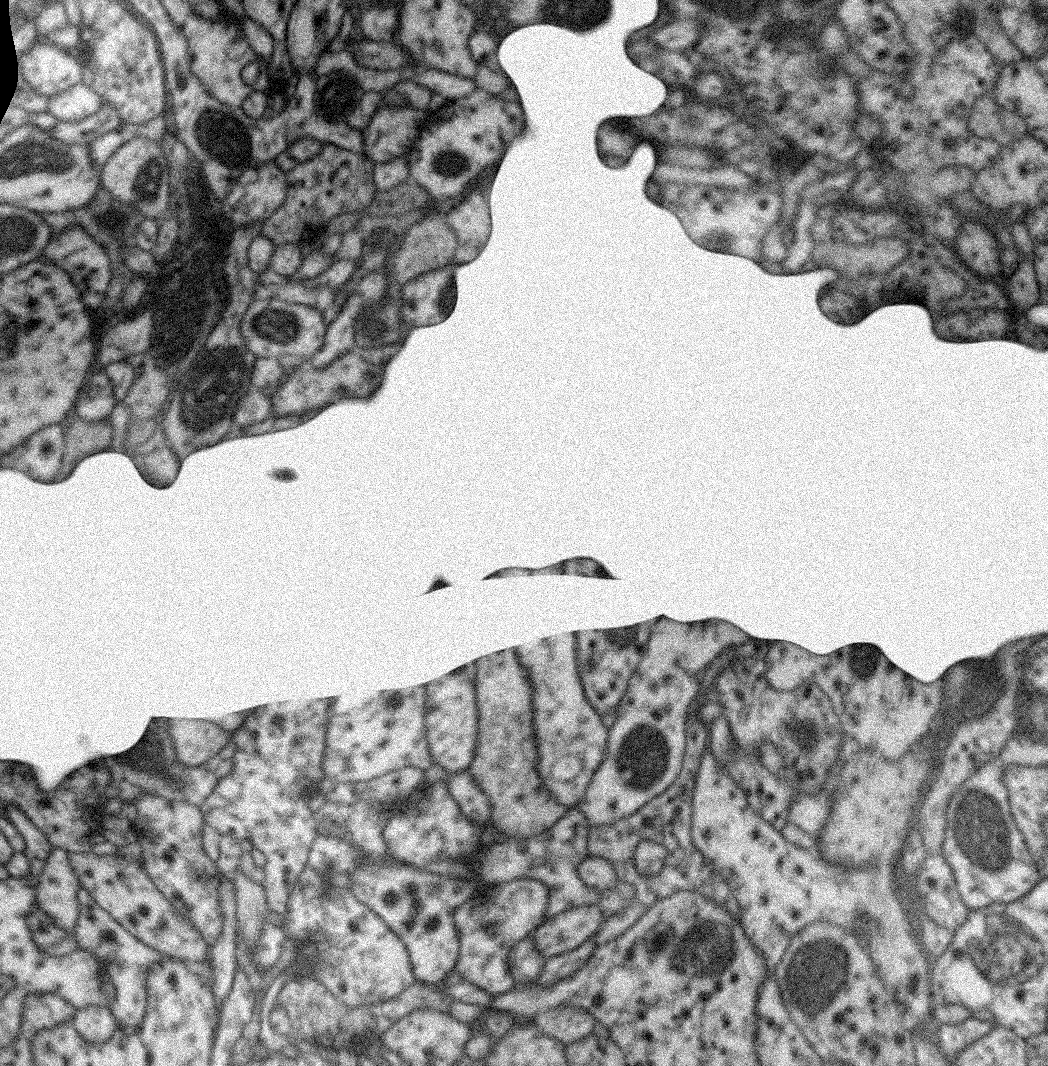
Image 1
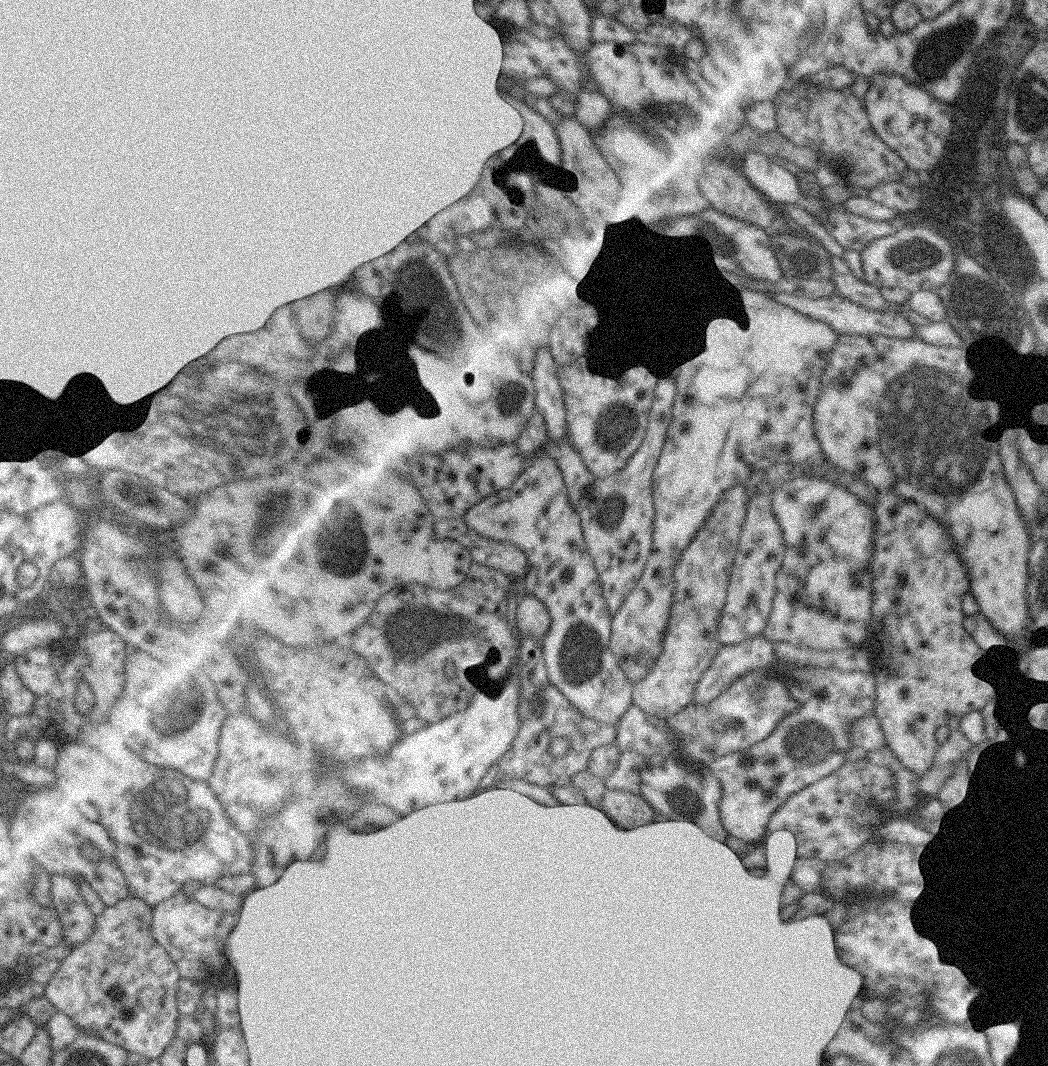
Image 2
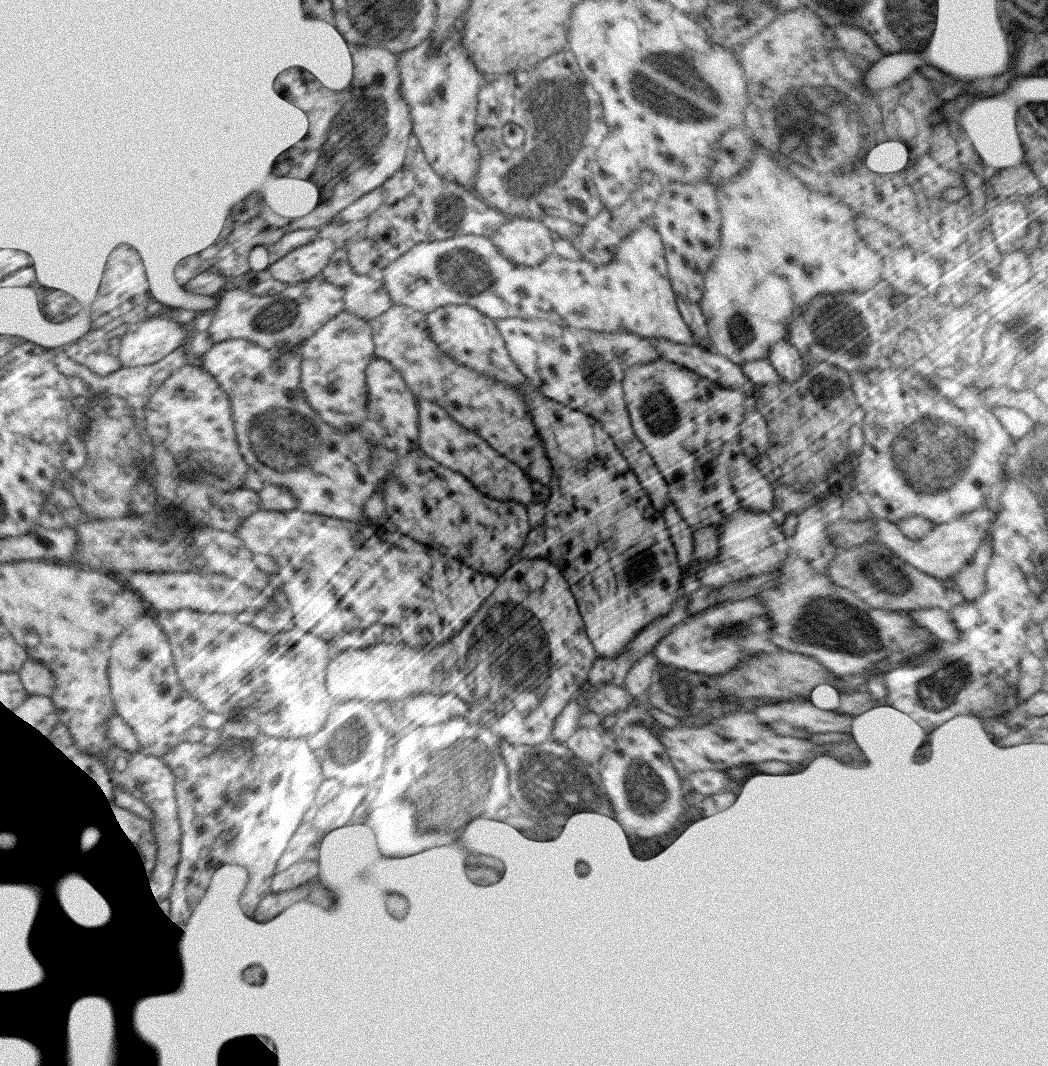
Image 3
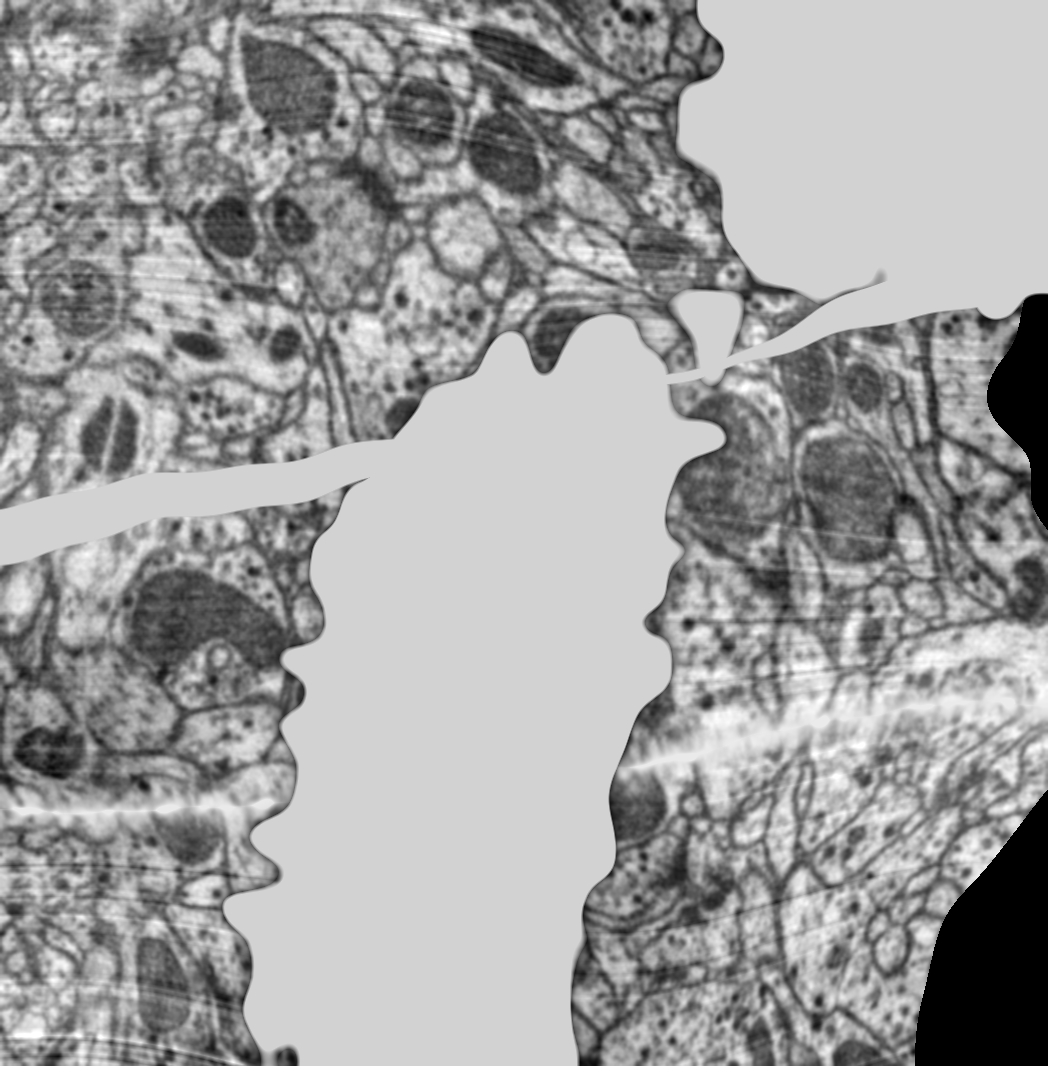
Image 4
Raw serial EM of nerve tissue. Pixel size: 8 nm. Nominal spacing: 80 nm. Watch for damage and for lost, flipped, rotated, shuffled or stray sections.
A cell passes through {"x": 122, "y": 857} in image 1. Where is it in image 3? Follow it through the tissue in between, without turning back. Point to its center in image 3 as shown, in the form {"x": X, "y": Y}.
{"x": 144, "y": 693}

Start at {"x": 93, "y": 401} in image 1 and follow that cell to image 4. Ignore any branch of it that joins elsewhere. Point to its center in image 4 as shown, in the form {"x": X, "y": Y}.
{"x": 901, "y": 413}

